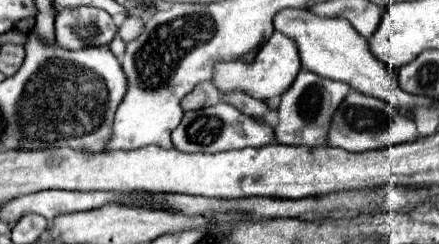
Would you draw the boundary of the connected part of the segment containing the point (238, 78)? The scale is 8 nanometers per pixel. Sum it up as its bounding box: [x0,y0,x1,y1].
[214,32,300,100]

